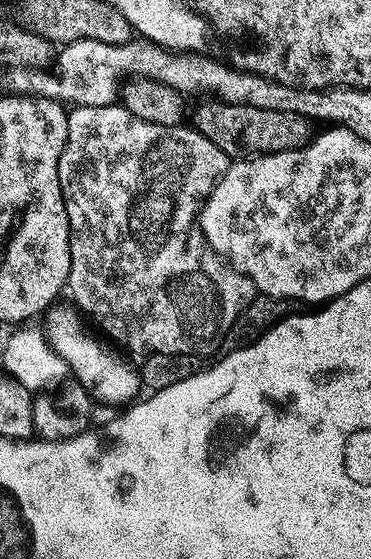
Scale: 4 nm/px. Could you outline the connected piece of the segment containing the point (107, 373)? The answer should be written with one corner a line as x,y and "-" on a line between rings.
66,318
58,319
52,326
52,334
50,330
50,341
56,354
65,362
71,377
76,377
73,379
84,386
86,392
91,394
97,403
124,402
123,404
128,404
141,393
139,369
135,365
131,366
123,358
125,355
117,352
111,345
103,346
98,339
91,338
86,331
80,330
78,323

